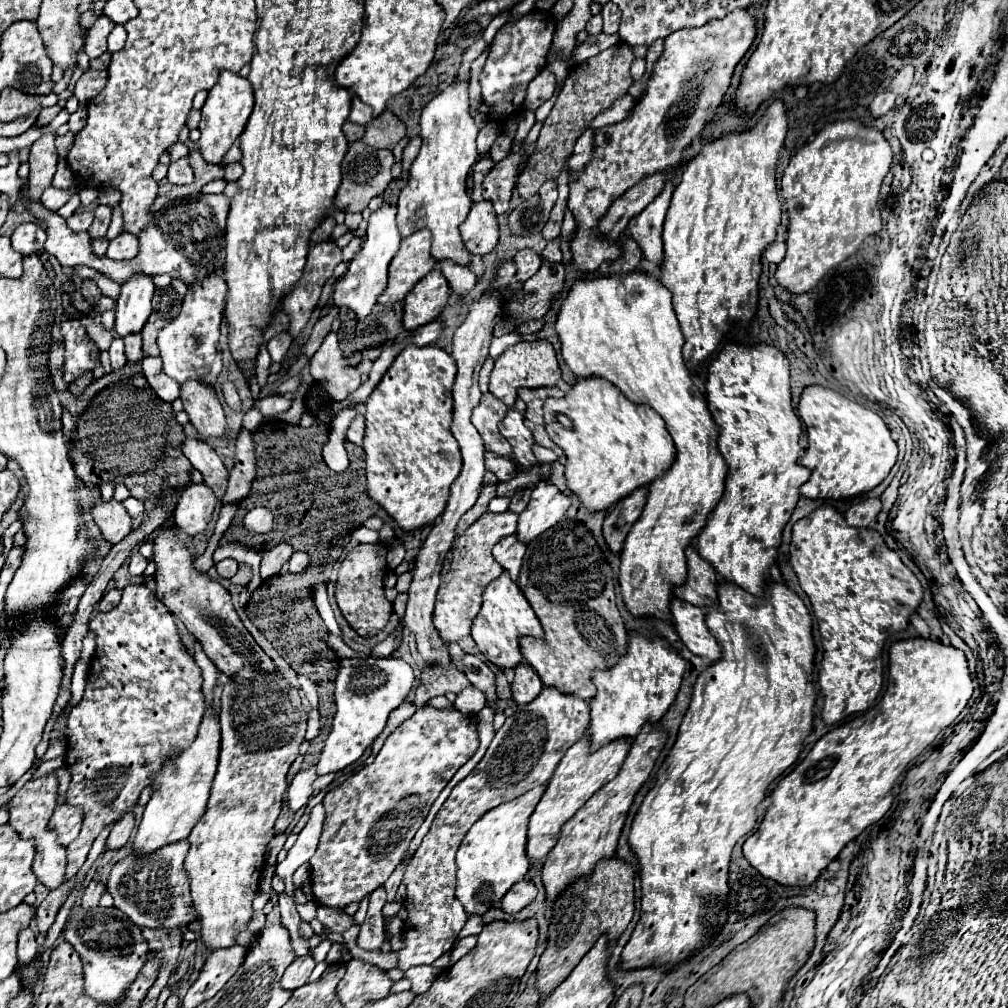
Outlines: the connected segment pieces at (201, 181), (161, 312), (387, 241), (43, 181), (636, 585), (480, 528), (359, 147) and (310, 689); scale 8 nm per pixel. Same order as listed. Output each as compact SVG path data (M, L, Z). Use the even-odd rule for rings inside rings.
M186 126L180 130L178 140L190 148L190 166L192 166L194 176L196 176L194 184L190 186L190 194L200 192L200 188L202 188L204 184L208 184L210 180L216 180L216 178L222 178L222 176L224 176L224 168L222 168L220 164L206 164L206 160L202 160L202 156L198 154L196 142L192 142L192 140L188 138L188 128L186 128Z
M160 290L154 294L154 300L152 300L154 312L150 314L150 318L142 330L142 340L144 340L142 348L144 348L146 356L158 356L156 336L166 326L166 322L170 322L170 320L174 320L174 316L178 316L180 306L182 306L182 298L178 296L178 292Z
M382 204L376 212L370 214L364 244L356 252L354 260L348 264L348 272L334 286L334 296L332 296L334 304L336 306L348 306L350 310L356 312L358 318L366 318L372 312L376 298L386 290L388 264L394 258L394 254L398 252L400 240L402 238L398 236L398 226L396 226L396 206L394 204Z
M46 134L40 140L32 144L30 150L30 198L38 200L46 188L50 188L56 164L58 164L58 154L54 148L54 134Z
M632 272L624 278L606 276L596 280L578 280L568 296L562 298L556 330L562 342L562 358L578 378L604 378L614 384L630 402L654 408L666 422L666 428L674 440L676 460L660 480L654 480L648 486L646 506L624 542L618 576L622 600L632 616L654 616L670 622L672 590L686 582L684 550L706 526L706 518L722 498L724 480L728 474L728 466L716 446L718 426L710 416L706 398L694 386L690 372L682 360L684 336L676 314L672 312L672 294L668 288L662 288L658 278L652 278L644 272Z
M484 512L470 528L466 528L452 544L450 552L442 564L440 588L436 594L436 608L434 608L434 628L446 642L456 642L462 636L470 634L472 622L480 612L482 606L482 592L486 584L496 580L502 574L502 566L494 560L492 548L498 540L512 536L516 532L518 514L502 512L492 514ZM466 564L470 568L466 568Z
M362 140L358 142L352 142L350 148L348 148L348 154L342 162L342 184L340 184L340 190L334 198L334 206L342 212L362 212L368 202L386 190L386 186L392 182L392 174L390 174L390 168L394 164L394 156L390 150L376 150L376 148L370 148L366 146Z
M298 676L298 684L300 684L300 688L304 690L306 698L310 700L310 706L312 706L314 710L318 710L318 694L316 694L316 684L314 684L314 682L310 682L310 680L308 680L308 678L304 678L304 676Z

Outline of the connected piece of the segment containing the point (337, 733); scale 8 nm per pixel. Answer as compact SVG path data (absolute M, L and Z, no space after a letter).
M390 656L382 660L378 658L340 660L336 690L334 690L334 698L336 698L334 724L322 748L320 760L316 764L316 772L318 774L340 772L352 762L356 762L384 730L388 714L406 700L412 688L414 688L414 672L408 666L408 662L400 658Z

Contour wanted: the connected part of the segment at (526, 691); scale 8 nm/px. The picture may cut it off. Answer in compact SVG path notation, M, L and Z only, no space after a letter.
M520 664L516 668L516 676L512 682L512 700L518 706L526 706L530 704L530 700L538 696L540 690L542 690L540 676L528 664Z

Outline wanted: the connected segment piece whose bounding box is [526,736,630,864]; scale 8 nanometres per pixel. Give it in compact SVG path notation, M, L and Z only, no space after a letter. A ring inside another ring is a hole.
M584 736L578 740L572 748L568 748L566 756L554 770L552 778L546 784L546 792L542 800L538 802L530 824L528 824L528 844L526 844L526 856L530 858L532 864L540 862L546 858L546 854L554 848L558 842L562 826L590 800L592 794L596 794L604 784L614 780L614 776L620 772L622 762L630 750L630 742L626 740L616 740L612 744L602 746L598 752L590 752L590 740Z

